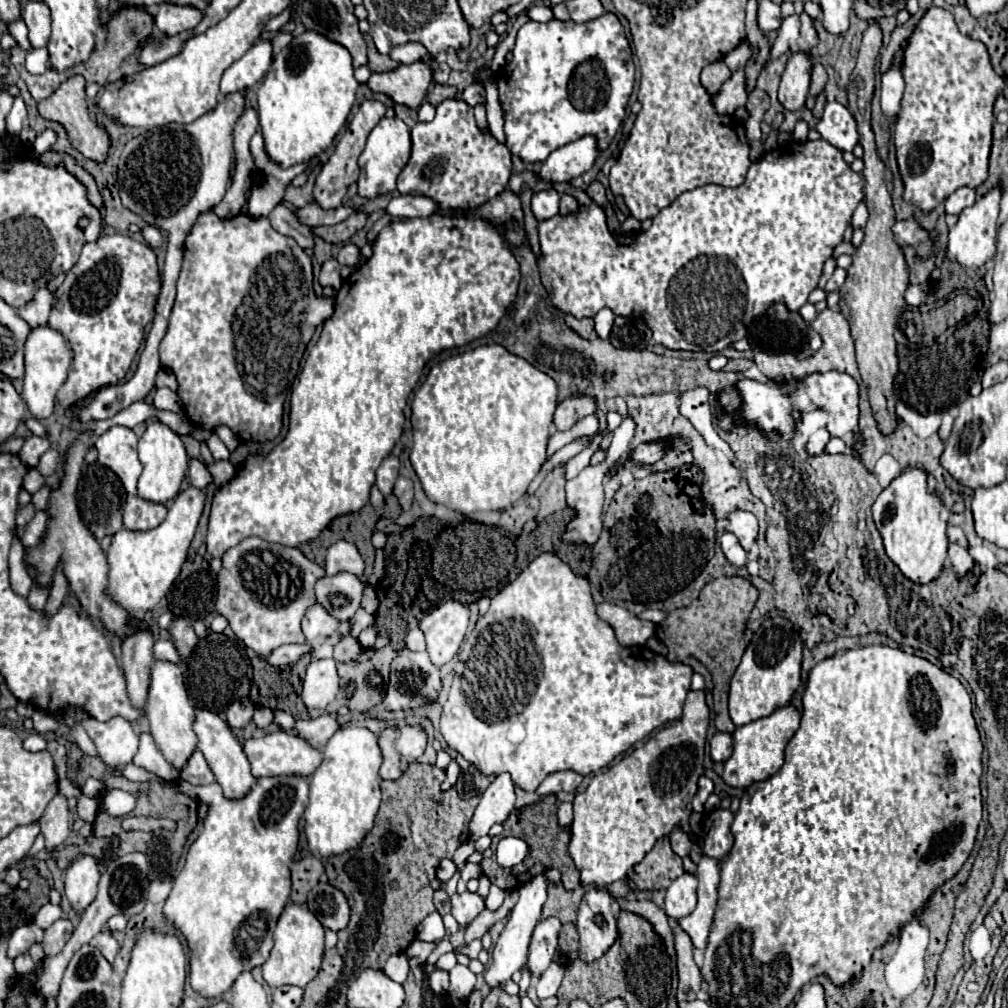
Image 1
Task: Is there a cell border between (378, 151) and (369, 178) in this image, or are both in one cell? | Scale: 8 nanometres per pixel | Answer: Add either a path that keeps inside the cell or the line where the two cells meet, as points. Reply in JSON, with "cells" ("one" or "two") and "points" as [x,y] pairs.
{"cells":"one","points":[[378,164]]}

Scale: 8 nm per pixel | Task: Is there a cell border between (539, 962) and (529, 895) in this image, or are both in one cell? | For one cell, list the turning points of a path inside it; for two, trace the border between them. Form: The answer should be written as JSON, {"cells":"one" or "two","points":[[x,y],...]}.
{"cells":"two","points":[[527,965],[532,934],[534,928],[536,927],[536,924],[541,919]]}

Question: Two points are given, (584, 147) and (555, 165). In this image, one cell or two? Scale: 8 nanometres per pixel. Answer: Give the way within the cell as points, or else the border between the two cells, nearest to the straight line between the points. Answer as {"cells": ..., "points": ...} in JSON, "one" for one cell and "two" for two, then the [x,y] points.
{"cells":"one","points":[[558,163]]}

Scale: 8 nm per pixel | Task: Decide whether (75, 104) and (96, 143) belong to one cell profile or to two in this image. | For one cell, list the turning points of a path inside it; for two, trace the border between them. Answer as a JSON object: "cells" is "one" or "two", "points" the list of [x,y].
{"cells":"one","points":[[98,142]]}

